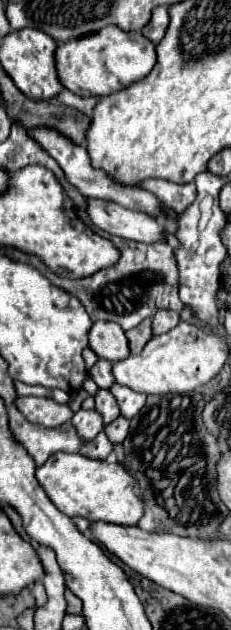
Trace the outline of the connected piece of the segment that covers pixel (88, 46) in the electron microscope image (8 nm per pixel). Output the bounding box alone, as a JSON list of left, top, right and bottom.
[56,25,156,97]

